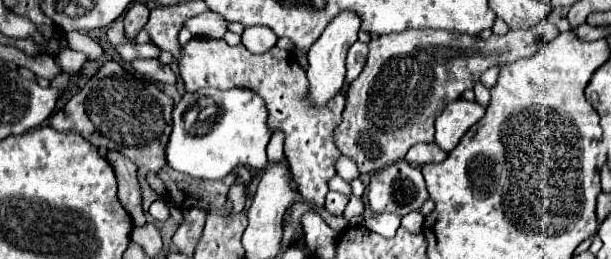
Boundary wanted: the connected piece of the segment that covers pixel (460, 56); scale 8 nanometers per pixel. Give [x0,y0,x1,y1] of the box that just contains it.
[336,20,558,174]

